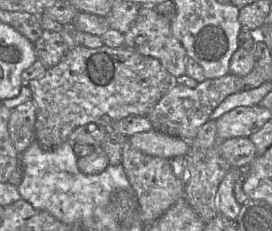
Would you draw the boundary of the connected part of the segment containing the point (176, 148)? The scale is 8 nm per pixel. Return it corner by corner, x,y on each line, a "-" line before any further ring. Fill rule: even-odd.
156,130
134,134
128,138
128,141
134,148
147,155
168,160
177,156
184,157
190,150
187,140

